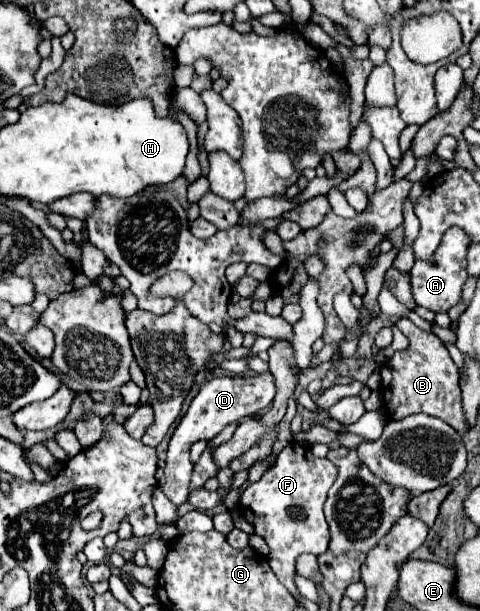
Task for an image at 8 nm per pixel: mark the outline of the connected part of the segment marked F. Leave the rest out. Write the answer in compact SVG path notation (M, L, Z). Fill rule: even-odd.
M290 443L278 453L276 465L262 475L260 481L252 483L240 497L240 509L248 523L252 523L254 533L260 535L268 547L268 563L282 585L298 595L294 585L294 563L302 553L321 555L328 547L330 533L324 519L324 501L330 485L336 479L336 467L328 459L318 459L312 455L310 447L302 443Z

